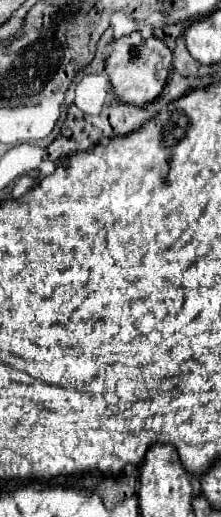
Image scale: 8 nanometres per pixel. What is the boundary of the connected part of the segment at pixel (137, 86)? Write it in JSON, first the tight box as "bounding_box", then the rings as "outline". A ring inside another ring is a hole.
{"bounding_box":[105,32,173,108],"outline":[[[139,32],[115,40],[113,50],[105,60],[105,72],[117,98],[123,104],[139,108],[155,102],[161,96],[171,68],[173,68],[173,52],[167,48],[167,44],[155,36],[143,38]]]}

